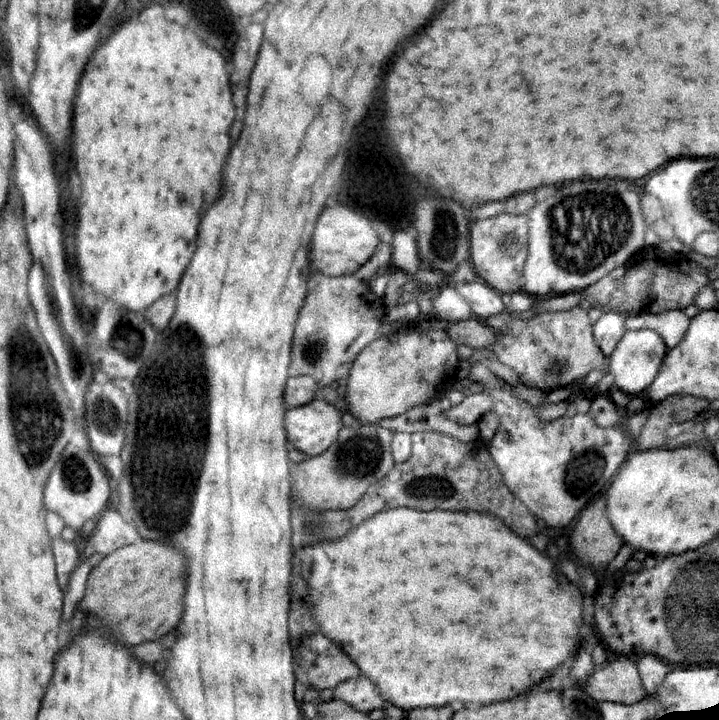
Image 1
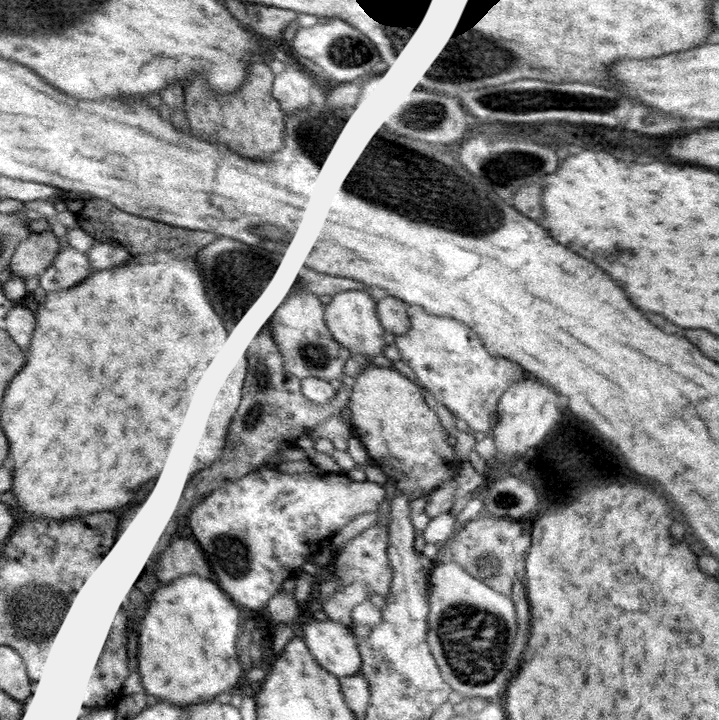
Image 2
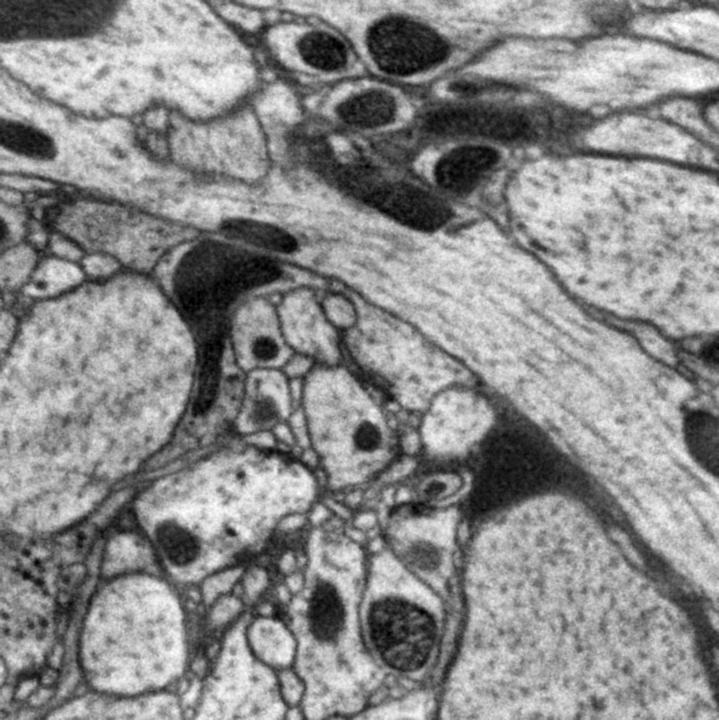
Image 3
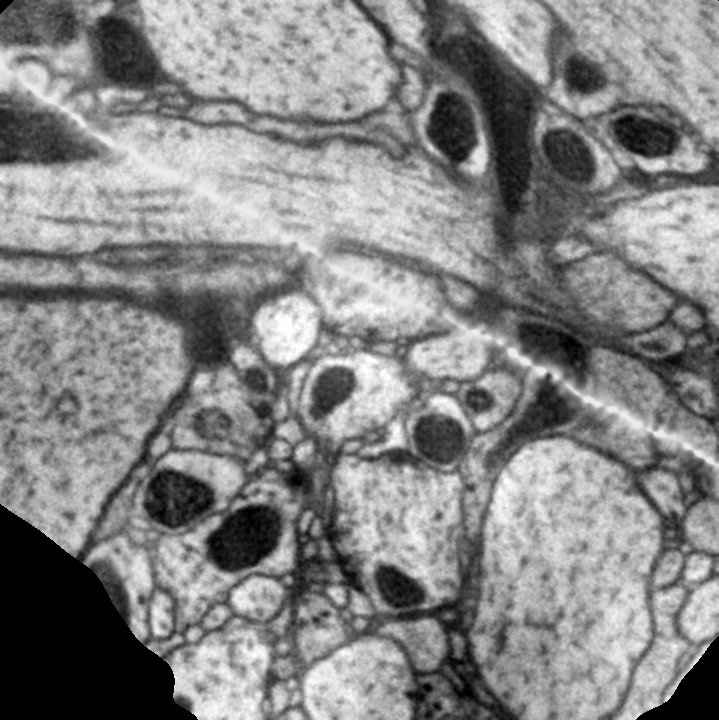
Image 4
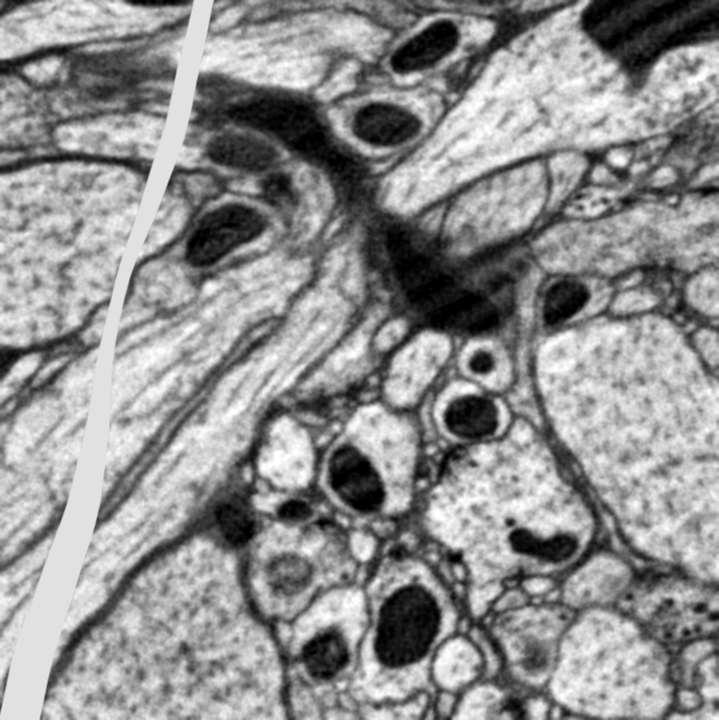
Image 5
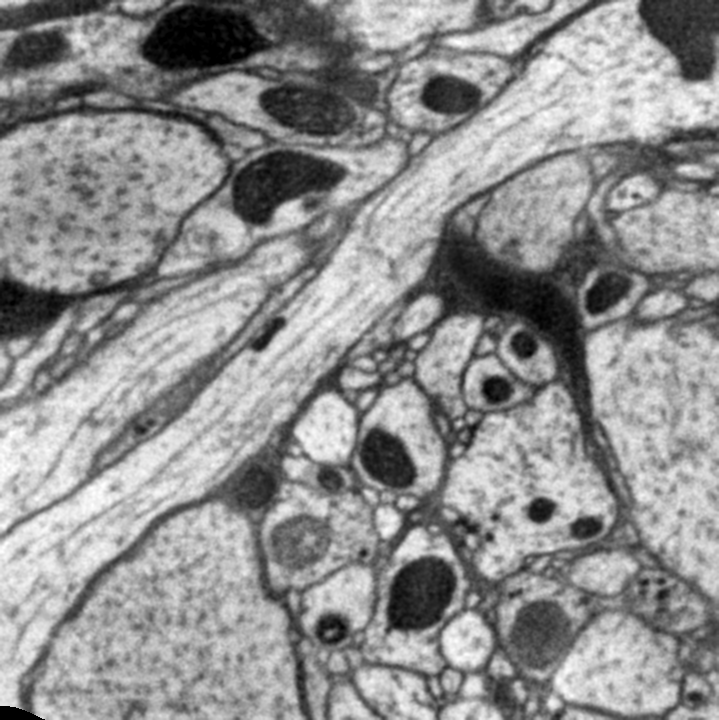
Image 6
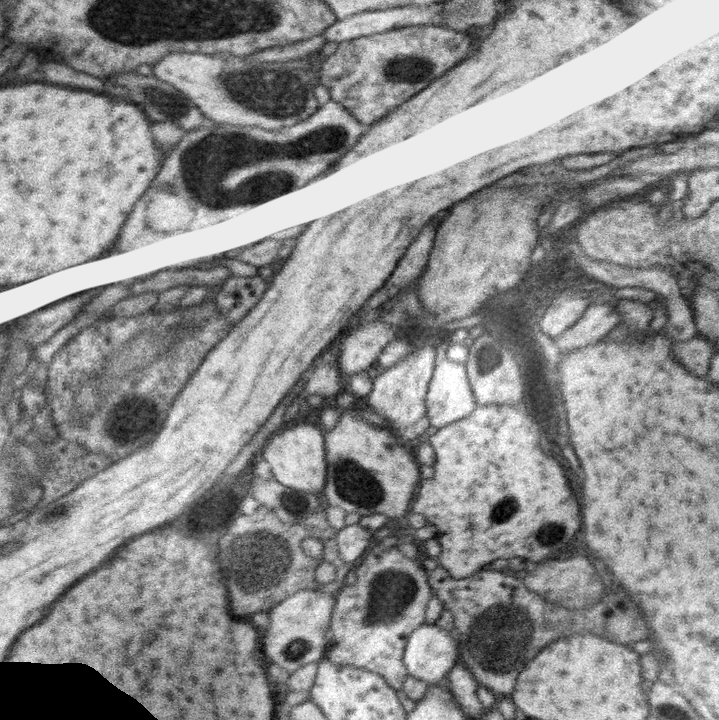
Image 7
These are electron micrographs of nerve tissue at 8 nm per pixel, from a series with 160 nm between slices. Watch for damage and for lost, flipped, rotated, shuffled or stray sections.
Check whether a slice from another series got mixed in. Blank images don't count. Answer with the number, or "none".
none

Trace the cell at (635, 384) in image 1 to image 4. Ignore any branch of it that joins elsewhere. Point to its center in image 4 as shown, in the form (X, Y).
(259, 598)

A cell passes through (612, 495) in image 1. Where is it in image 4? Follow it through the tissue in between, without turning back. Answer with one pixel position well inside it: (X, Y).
(360, 699)

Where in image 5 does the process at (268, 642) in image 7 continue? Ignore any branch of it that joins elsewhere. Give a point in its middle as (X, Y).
(326, 638)

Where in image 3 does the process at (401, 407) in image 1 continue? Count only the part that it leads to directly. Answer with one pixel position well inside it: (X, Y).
(347, 429)

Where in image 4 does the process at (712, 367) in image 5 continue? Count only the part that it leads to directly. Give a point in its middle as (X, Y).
(670, 565)

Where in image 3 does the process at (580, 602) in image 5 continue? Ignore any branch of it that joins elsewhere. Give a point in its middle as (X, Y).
(124, 552)

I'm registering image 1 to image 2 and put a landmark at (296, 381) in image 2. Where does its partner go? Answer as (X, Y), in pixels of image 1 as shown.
(402, 463)

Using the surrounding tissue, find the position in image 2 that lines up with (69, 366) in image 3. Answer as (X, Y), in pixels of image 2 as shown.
(95, 371)

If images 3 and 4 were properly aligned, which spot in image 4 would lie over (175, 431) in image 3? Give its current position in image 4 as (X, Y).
(483, 513)

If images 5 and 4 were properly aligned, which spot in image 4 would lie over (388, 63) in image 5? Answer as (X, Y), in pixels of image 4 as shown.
(617, 124)

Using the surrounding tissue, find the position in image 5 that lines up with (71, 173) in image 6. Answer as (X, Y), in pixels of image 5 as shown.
(5, 234)

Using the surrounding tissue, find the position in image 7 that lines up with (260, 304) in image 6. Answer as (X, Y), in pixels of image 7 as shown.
(219, 312)

